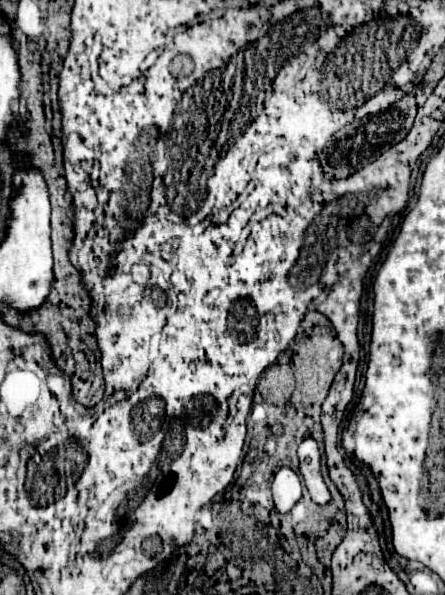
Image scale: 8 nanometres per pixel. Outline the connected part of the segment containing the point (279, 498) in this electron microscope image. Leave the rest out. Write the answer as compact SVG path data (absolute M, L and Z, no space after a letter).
M282 467L272 481L272 495L276 509L280 513L288 513L302 497L302 485L298 475L292 469Z

